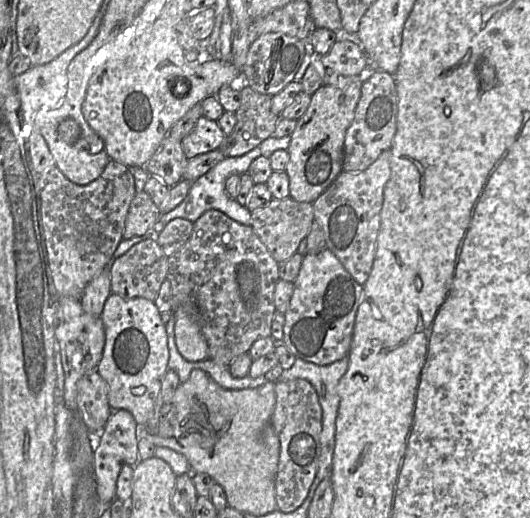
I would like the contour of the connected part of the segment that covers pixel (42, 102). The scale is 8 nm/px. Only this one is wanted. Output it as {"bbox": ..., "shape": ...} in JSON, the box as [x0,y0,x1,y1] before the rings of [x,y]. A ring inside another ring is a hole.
{"bbox":[19,18,99,134],"shape":[[[96,18],[85,38],[77,46],[64,52],[56,60],[46,65],[31,67],[28,73],[24,75],[24,82],[19,84],[19,96],[23,106],[24,134],[34,128],[34,121],[38,114],[44,114],[62,105],[68,91],[68,67],[76,58],[76,52],[90,40],[99,25],[99,21]]]}

